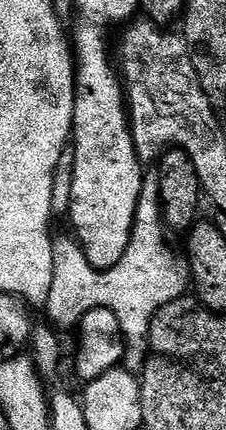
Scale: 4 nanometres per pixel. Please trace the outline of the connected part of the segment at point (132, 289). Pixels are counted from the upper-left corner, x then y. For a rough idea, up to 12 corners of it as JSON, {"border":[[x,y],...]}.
{"border":[[159,177],[143,181],[129,249],[98,271],[53,242],[46,318],[75,327],[102,307],[142,372],[147,334],[191,283],[163,243]]}

